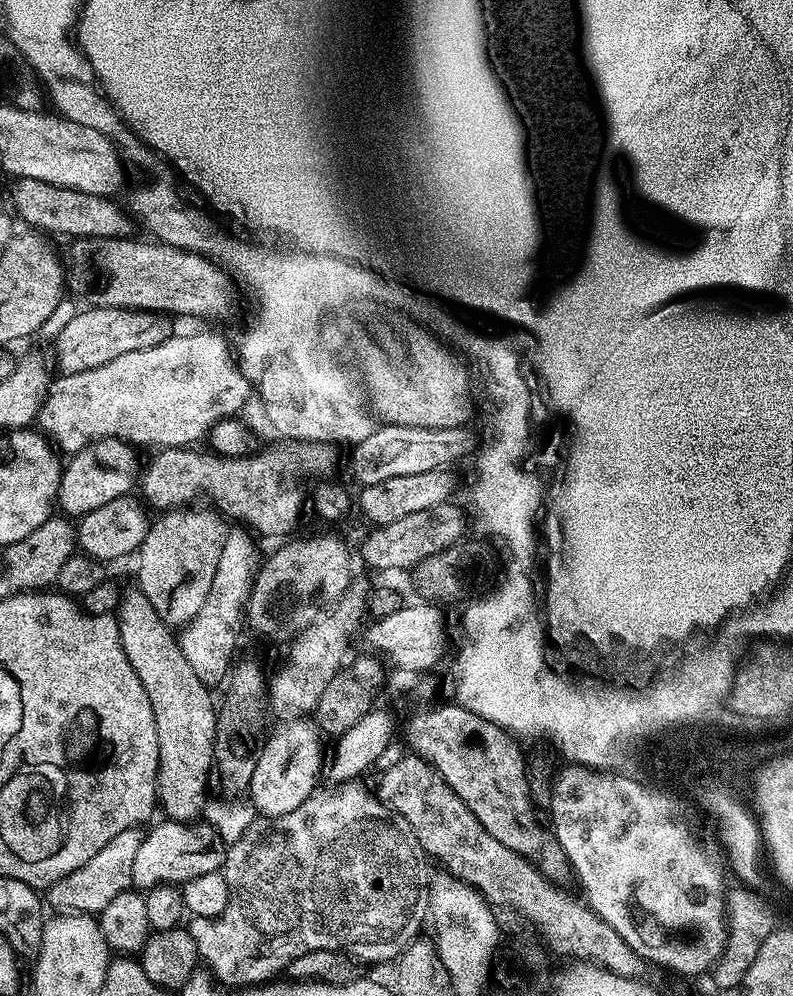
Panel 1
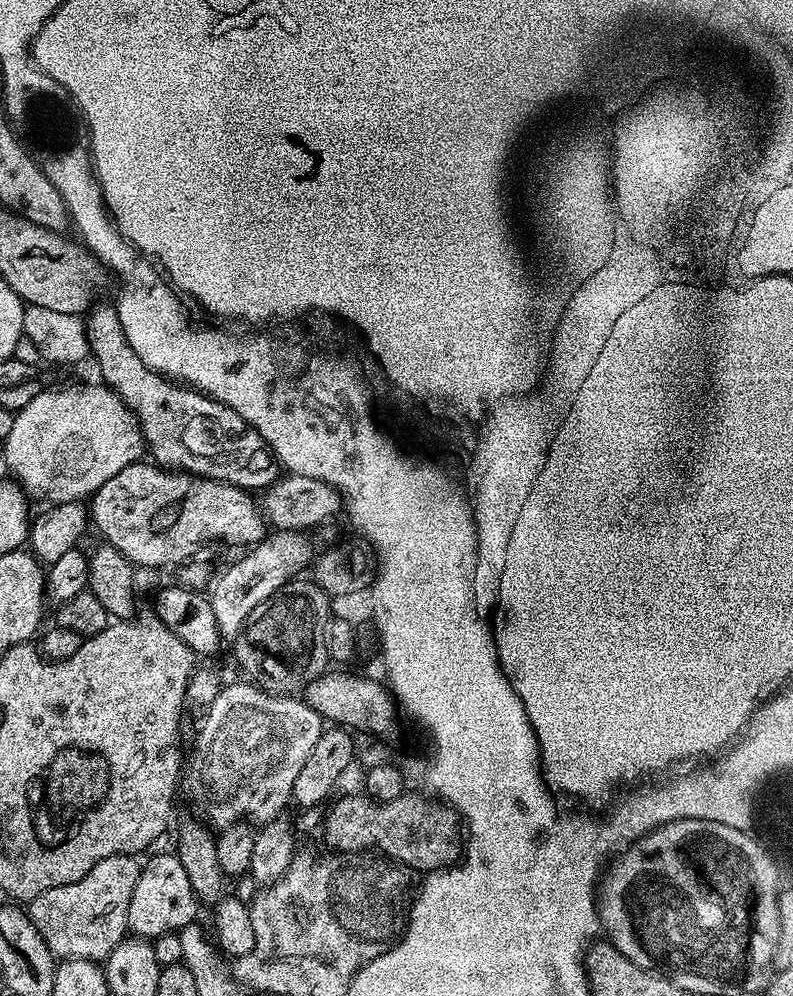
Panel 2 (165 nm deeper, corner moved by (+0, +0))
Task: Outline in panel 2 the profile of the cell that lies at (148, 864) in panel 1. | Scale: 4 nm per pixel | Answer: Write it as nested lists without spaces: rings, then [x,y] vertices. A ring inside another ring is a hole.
[[[174,854],[156,856],[140,870],[140,877],[134,886],[128,911],[128,927],[137,937],[157,938],[168,933],[179,933],[180,929],[197,919],[198,901],[196,892],[186,878],[182,862]]]

